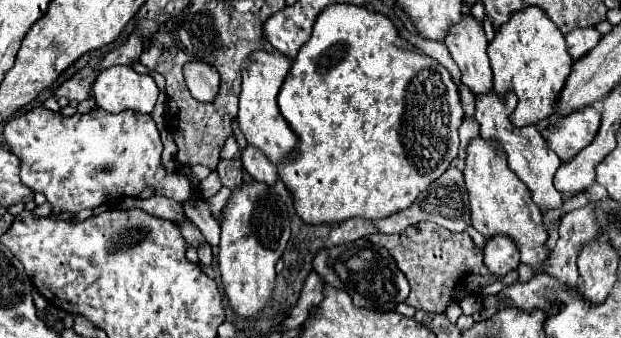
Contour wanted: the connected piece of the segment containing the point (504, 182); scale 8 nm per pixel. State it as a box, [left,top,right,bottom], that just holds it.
[465,137,549,273]

